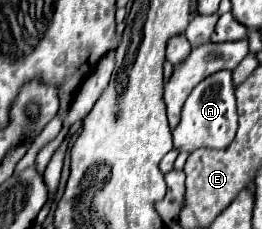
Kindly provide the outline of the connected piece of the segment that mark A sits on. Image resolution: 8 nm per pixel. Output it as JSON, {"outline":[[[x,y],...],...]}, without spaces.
{"outline":[[[221,70],[211,74],[211,78],[205,78],[191,90],[183,112],[181,122],[173,130],[173,146],[177,150],[193,152],[197,148],[225,148],[233,138],[237,130],[237,114],[235,114],[235,94],[233,94],[233,82],[231,82],[231,70]]]}

